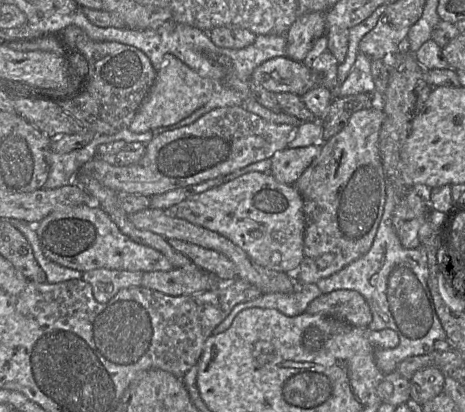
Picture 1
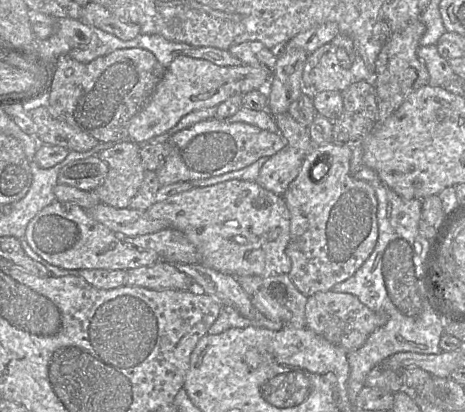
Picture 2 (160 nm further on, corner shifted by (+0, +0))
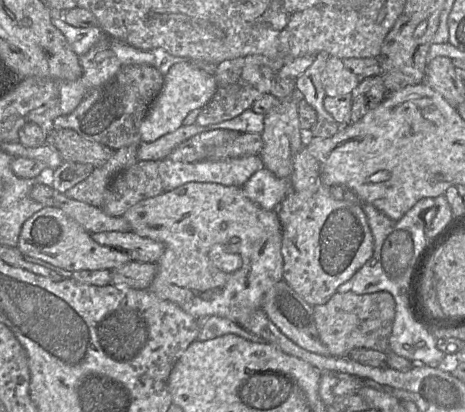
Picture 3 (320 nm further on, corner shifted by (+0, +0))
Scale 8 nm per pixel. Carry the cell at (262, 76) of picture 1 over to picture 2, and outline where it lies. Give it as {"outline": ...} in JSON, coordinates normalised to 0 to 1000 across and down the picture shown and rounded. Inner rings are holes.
{"outline":[[[381,136],[357,165],[351,189],[275,306],[280,340],[314,347],[320,337],[357,323],[404,274],[471,255],[503,228],[540,218],[572,218],[587,175],[540,158],[471,160],[439,143]]]}

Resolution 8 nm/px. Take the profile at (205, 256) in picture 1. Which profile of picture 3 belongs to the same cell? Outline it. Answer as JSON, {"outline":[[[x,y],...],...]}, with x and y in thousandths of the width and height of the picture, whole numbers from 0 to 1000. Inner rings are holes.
{"outline":[[[211,563],[196,568],[215,595],[234,597],[271,612],[284,633],[338,638],[353,614],[353,595],[323,578],[277,563]]]}

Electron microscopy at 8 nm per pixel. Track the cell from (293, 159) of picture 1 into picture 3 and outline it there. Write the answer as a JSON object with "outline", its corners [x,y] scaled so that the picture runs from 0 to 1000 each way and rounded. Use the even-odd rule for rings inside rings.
{"outline":[[[574,408],[551,415],[520,451],[527,473],[570,510],[596,510],[628,459],[624,434],[600,432]]]}

